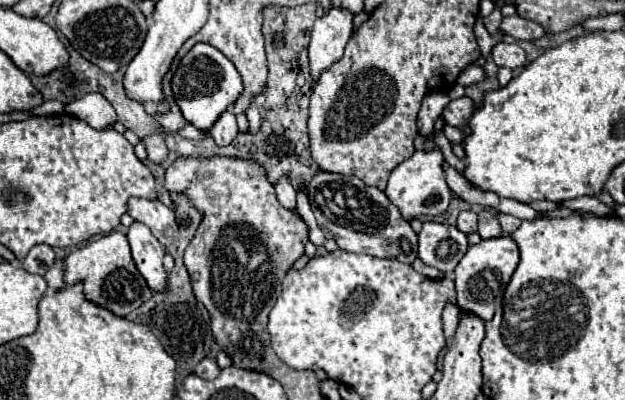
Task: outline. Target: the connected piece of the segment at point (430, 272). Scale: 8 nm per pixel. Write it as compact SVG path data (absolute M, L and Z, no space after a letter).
M416 259L416 261L412 263L412 267L414 267L420 275L426 275L426 277L430 277L430 279L434 279L434 277L444 277L444 273L442 273L442 271L438 271L438 269L432 269L432 267L424 265L420 259Z

